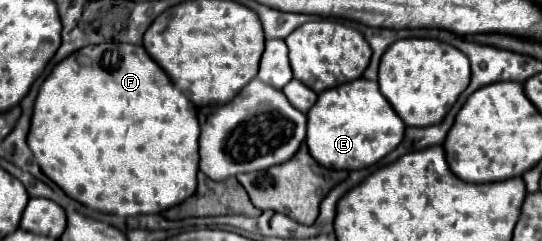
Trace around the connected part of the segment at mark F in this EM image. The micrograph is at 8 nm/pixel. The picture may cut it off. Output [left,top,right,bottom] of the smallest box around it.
[27,43,199,215]

